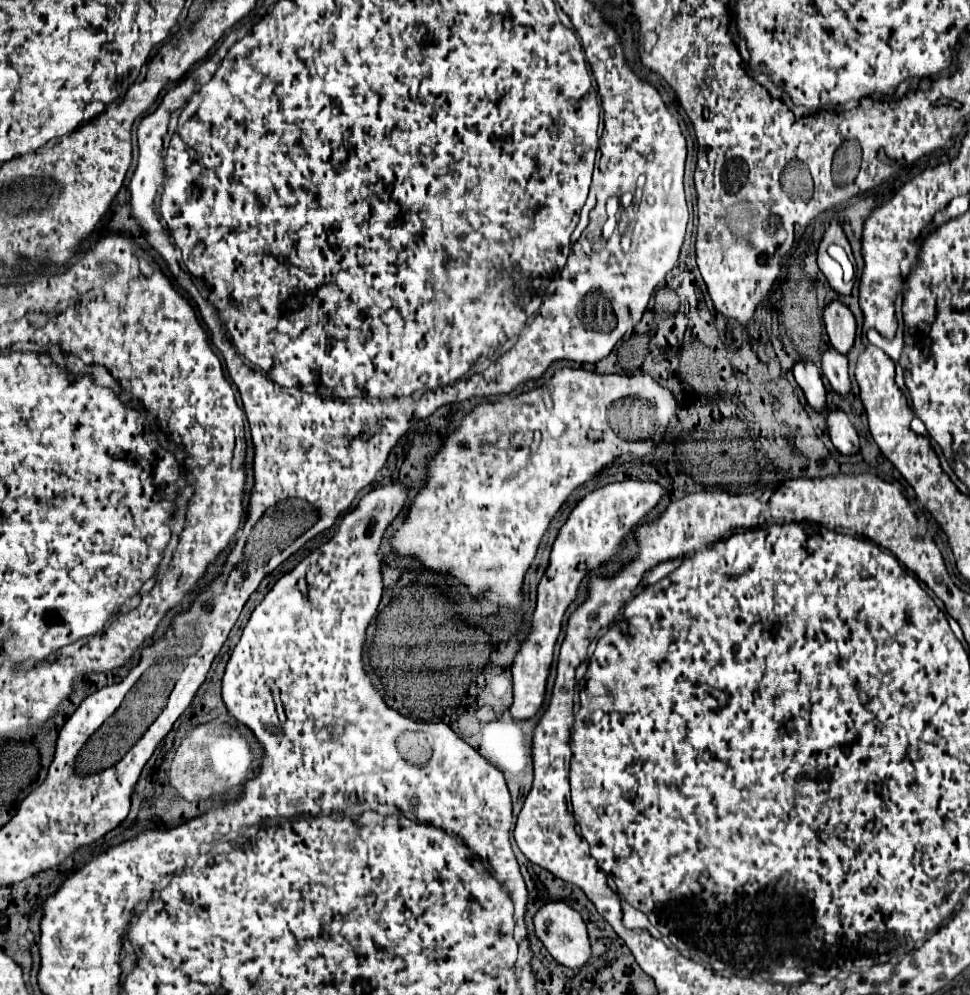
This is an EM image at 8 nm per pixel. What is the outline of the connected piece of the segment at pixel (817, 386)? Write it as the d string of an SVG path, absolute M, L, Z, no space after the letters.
M796 360L792 372L794 372L798 386L804 390L808 404L814 408L822 408L826 404L826 390L824 390L818 366L814 362Z

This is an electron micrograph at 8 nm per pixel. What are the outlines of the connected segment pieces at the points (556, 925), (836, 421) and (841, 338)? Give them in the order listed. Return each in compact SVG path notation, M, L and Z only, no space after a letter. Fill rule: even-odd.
M548 902L534 914L534 932L546 946L546 950L554 956L556 962L568 966L568 968L580 968L588 962L590 956L590 940L586 932L586 924L582 916L570 908L566 902Z
M824 408L826 412L826 424L828 424L828 434L832 444L842 452L842 454L854 454L858 452L858 434L852 422L848 420L846 412L842 408Z
M832 300L824 308L824 326L830 336L830 344L838 352L848 354L856 338L856 320L850 308L840 300Z

